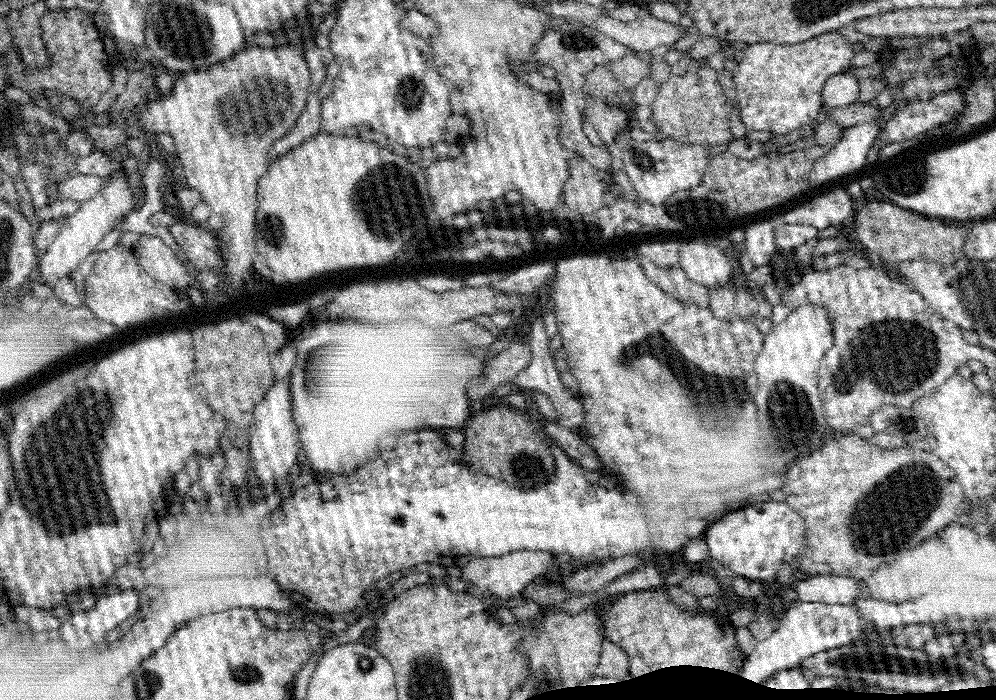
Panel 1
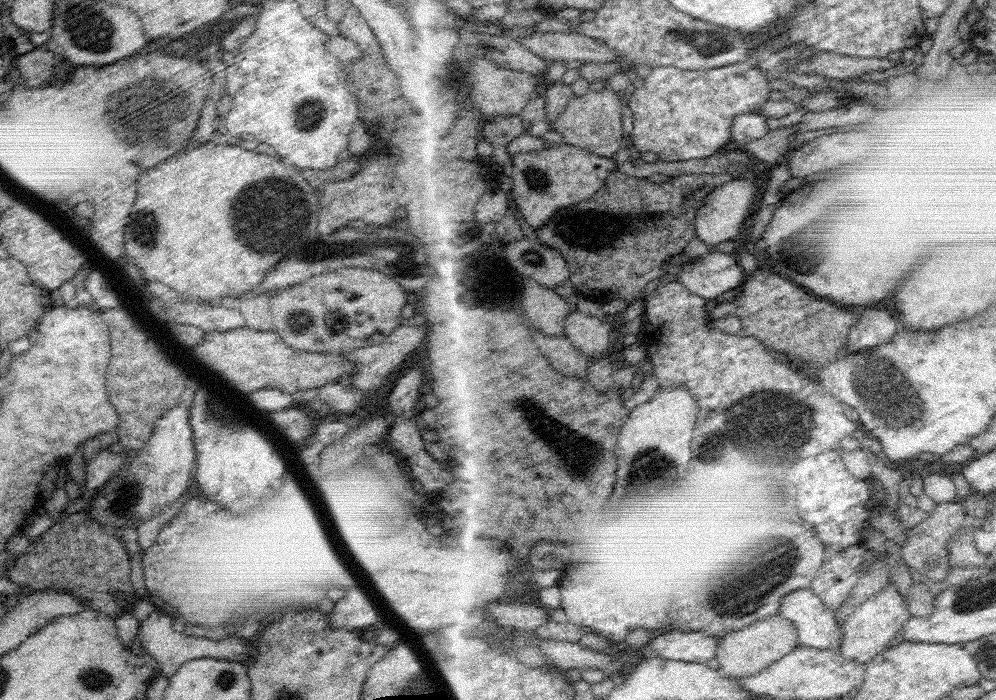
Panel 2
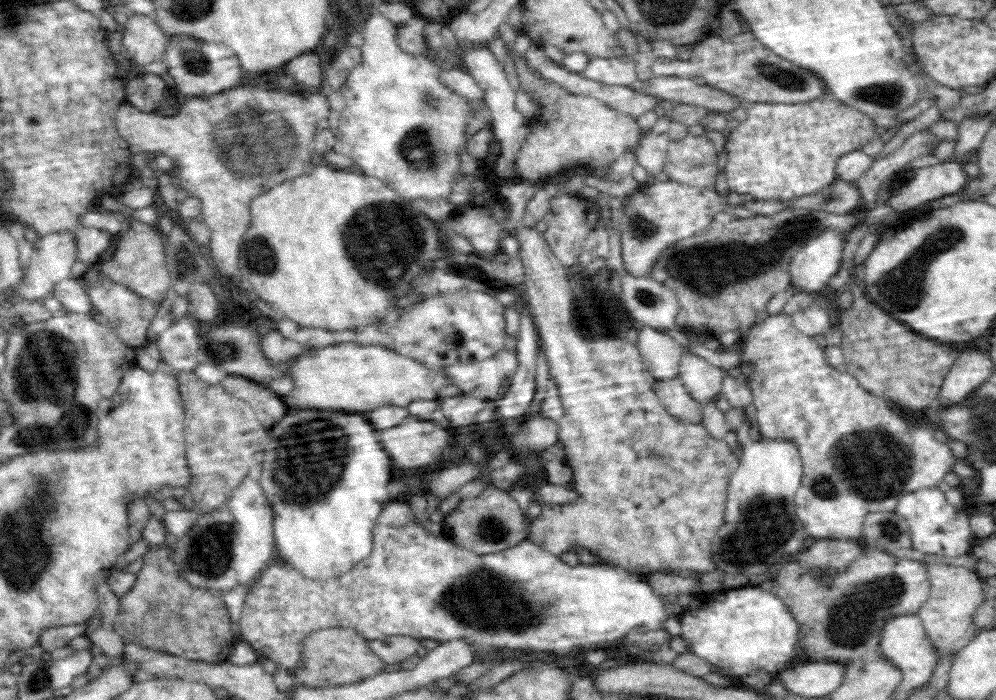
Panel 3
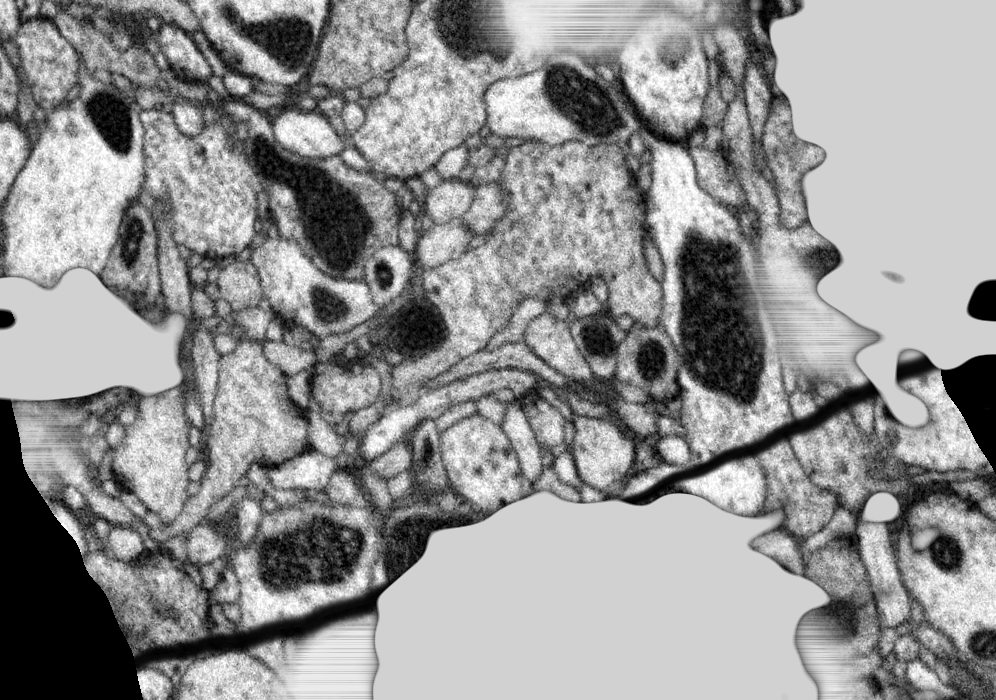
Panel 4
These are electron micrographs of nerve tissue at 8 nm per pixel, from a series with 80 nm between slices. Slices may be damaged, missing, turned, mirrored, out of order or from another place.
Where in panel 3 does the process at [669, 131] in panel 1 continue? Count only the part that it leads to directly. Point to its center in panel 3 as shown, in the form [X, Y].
[694, 161]

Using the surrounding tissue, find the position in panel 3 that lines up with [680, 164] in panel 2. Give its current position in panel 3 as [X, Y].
[779, 196]

